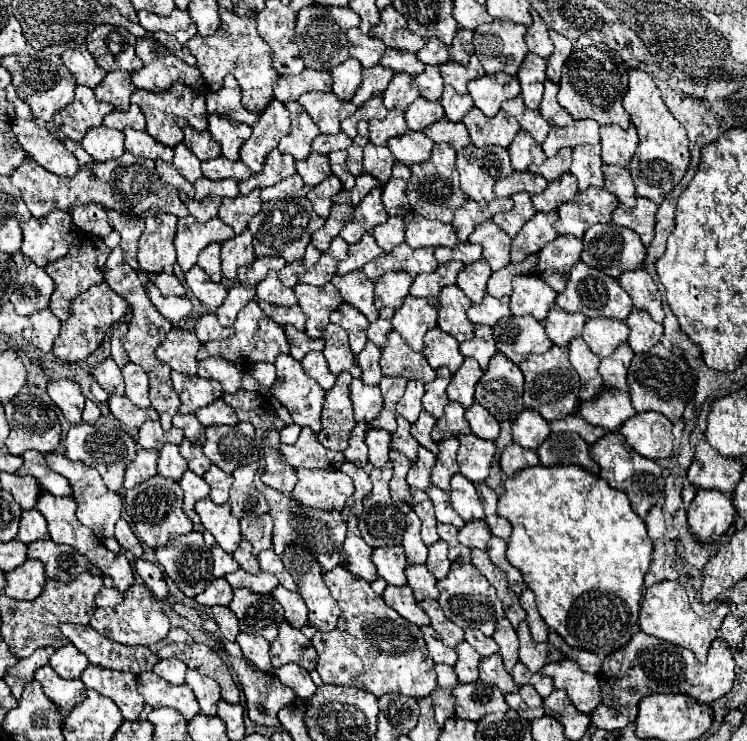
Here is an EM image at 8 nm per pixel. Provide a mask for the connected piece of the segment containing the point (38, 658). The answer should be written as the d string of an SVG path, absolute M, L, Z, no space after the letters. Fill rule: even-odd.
M38 648L32 656L18 660L18 664L14 664L6 670L4 682L10 686L10 690L16 698L20 698L24 686L34 680L34 672L48 664L48 656L52 656L52 652L54 652L52 648Z

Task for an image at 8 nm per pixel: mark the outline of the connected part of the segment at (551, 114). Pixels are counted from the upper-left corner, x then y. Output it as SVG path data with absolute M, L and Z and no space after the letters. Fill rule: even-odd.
M546 80L546 90L544 90L544 96L542 96L542 102L540 102L540 114L544 116L544 120L552 126L570 126L574 122L572 116L568 116L568 112L564 112L564 108L560 108L558 100L556 100L556 94L558 94L558 84Z

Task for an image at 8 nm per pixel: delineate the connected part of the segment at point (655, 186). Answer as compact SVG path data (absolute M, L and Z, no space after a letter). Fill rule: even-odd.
M630 70L628 92L626 92L622 104L624 104L626 112L630 114L630 120L636 126L638 136L640 136L640 144L628 166L634 186L636 186L636 194L642 198L648 198L656 204L662 204L666 194L684 178L688 164L690 164L686 130L664 106L658 86L642 70Z

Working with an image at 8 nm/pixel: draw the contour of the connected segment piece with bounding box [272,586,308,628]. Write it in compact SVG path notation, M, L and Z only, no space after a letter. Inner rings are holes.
M276 586L272 596L284 606L284 612L286 612L286 622L290 622L294 628L300 628L306 624L306 618L308 618L308 608L302 600L302 596L298 592L290 592L282 586Z

